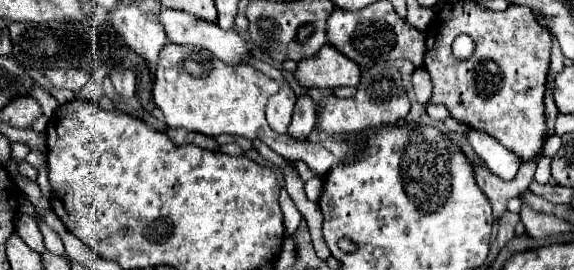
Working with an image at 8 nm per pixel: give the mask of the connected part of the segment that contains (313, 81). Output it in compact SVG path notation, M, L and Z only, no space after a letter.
M328 43L314 57L298 61L294 71L296 81L306 89L334 89L342 85L356 87L360 75L360 67L342 57L342 53Z

